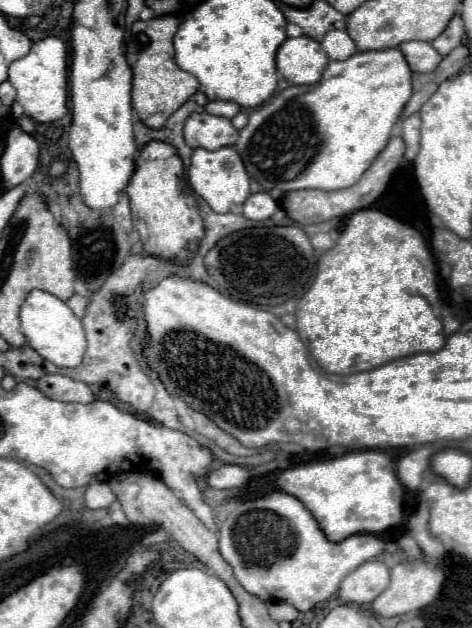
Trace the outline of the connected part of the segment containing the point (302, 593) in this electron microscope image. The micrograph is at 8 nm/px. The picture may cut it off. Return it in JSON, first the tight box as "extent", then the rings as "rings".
{"extent":[218,491,384,611],"rings":[[[274,491],[270,495],[264,495],[260,499],[244,501],[240,503],[222,523],[218,531],[220,541],[220,555],[226,559],[226,563],[232,565],[234,575],[238,583],[250,593],[260,597],[262,601],[286,601],[294,605],[298,611],[310,611],[316,603],[322,603],[330,599],[336,591],[340,581],[360,567],[362,563],[378,557],[384,551],[384,541],[376,535],[352,535],[344,539],[342,543],[332,543],[326,539],[324,531],[318,527],[314,515],[292,495],[284,491]]]}

